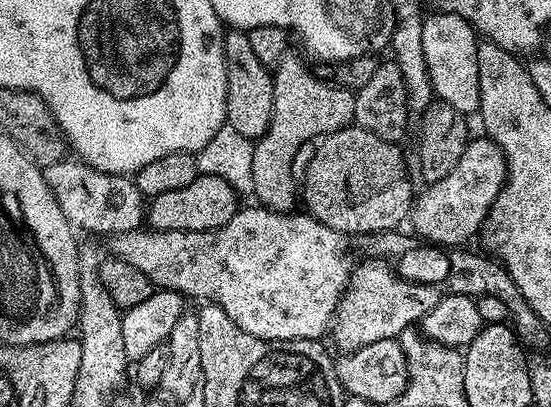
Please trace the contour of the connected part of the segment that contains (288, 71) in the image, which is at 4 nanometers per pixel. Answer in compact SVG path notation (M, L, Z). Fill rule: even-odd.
M293 55L283 57L272 76L272 123L268 123L268 131L263 137L254 141L252 193L258 196L259 206L285 213L296 205L294 160L298 157L298 149L304 148L309 141L317 142L337 129L347 128L354 120L354 93L320 80L309 64L306 66Z

